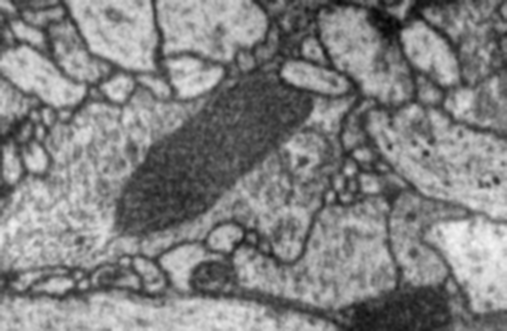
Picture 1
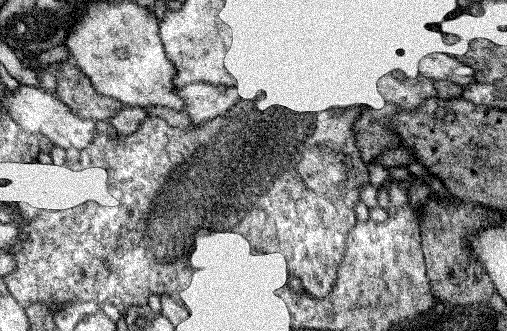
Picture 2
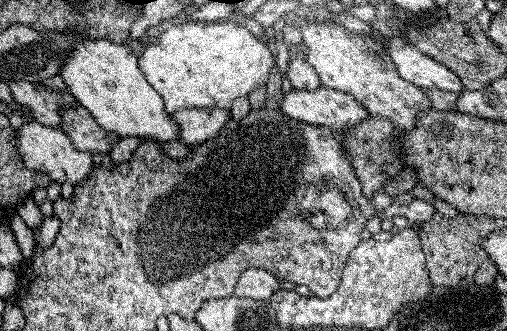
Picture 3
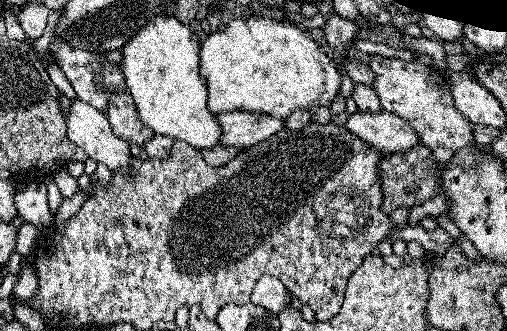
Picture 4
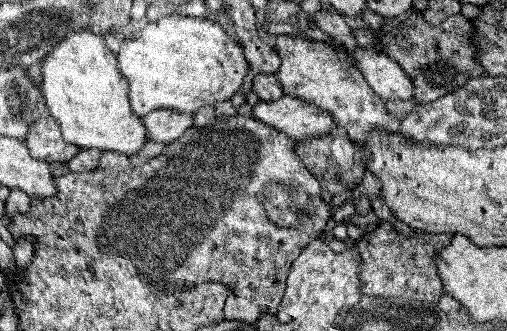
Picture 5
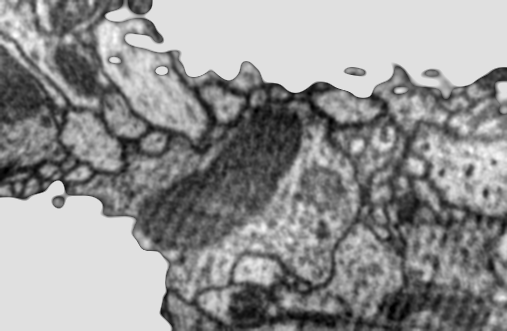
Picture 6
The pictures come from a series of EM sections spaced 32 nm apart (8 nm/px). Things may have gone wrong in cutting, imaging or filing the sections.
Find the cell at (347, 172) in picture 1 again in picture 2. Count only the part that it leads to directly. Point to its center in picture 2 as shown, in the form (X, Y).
(379, 173)

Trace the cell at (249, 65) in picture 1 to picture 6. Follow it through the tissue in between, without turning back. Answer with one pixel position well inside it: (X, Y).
(258, 98)

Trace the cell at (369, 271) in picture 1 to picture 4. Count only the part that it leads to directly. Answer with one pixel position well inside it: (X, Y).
(381, 304)

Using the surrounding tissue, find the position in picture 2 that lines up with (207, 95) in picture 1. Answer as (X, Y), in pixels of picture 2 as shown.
(218, 118)

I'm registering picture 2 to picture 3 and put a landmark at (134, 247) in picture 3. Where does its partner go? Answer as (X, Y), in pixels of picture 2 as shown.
(148, 215)

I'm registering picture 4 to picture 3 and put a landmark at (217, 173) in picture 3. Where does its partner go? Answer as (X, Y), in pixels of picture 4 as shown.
(249, 178)

